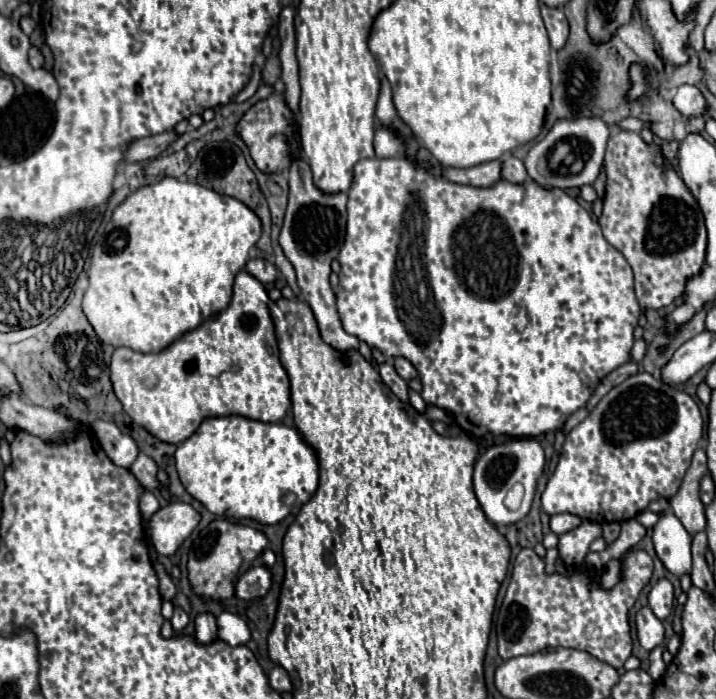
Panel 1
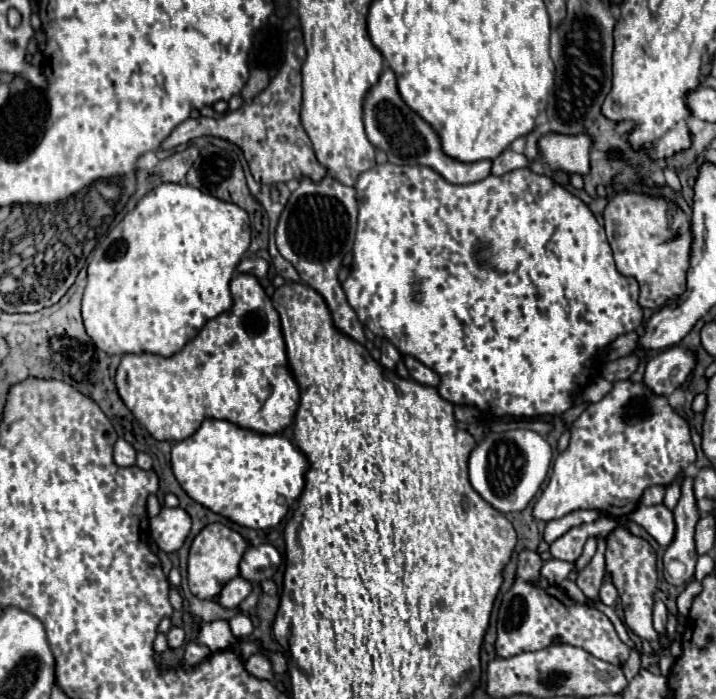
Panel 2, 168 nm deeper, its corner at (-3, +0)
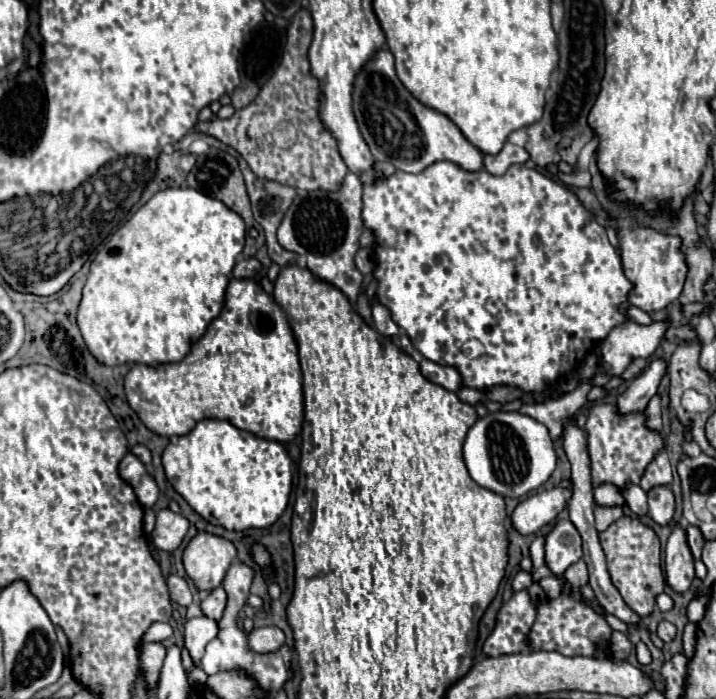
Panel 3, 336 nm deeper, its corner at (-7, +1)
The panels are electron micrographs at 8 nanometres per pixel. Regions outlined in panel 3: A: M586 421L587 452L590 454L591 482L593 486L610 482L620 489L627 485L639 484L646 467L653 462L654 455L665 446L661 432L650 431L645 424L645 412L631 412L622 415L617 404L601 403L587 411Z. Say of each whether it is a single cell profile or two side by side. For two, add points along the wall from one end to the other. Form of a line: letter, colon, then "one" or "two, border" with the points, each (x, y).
A: one

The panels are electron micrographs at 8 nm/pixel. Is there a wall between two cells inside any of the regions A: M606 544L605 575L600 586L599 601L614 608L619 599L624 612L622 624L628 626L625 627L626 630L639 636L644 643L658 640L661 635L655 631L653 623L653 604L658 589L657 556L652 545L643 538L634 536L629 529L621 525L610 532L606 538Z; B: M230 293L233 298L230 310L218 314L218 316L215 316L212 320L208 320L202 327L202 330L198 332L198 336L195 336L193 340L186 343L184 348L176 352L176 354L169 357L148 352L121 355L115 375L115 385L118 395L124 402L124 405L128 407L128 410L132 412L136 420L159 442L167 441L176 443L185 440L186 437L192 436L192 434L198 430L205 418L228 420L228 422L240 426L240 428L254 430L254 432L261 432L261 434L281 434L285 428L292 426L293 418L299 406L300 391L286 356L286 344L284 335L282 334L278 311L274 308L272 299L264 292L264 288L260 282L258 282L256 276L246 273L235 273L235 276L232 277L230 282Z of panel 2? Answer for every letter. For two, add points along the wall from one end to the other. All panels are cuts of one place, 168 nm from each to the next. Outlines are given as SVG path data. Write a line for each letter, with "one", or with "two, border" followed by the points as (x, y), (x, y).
A: two, border (605, 571), (611, 576), (619, 598)
B: one

